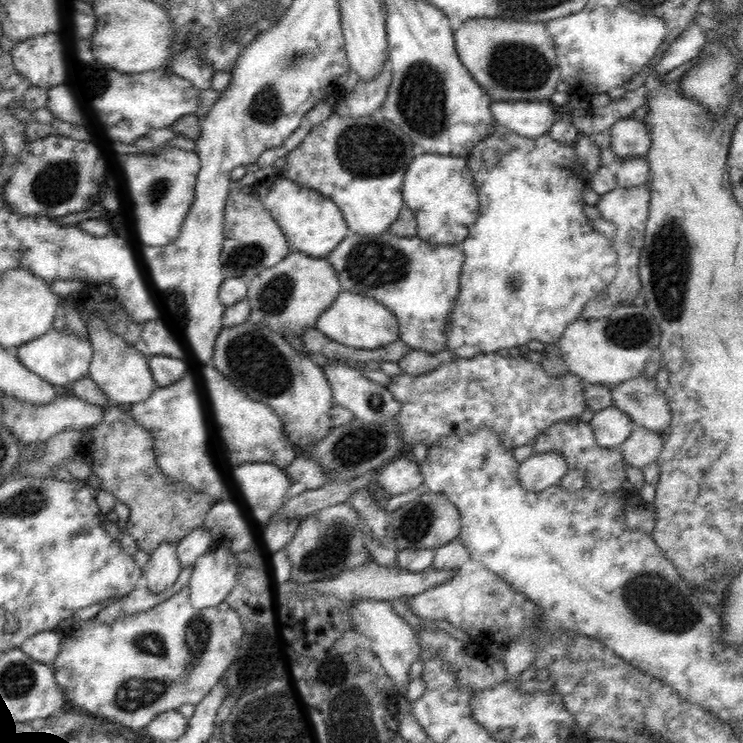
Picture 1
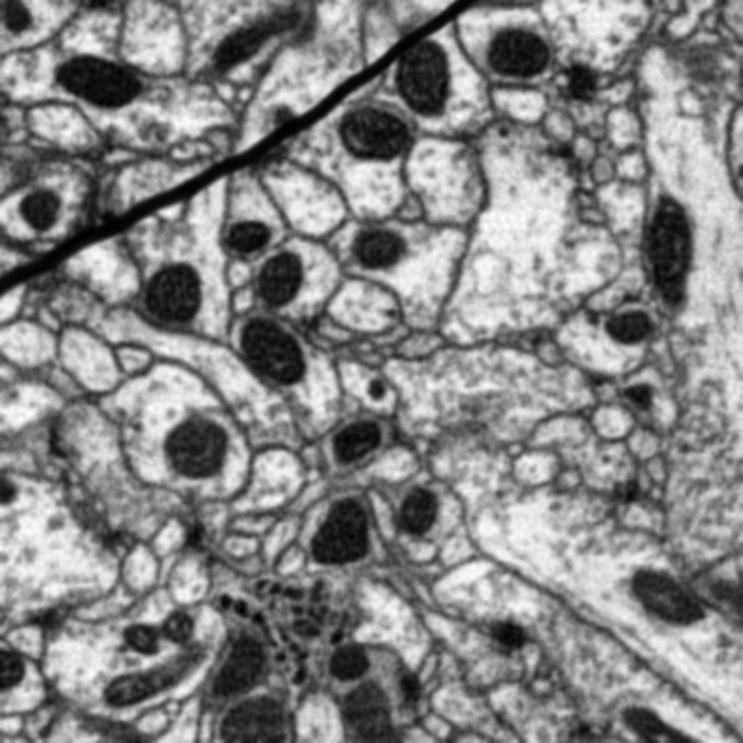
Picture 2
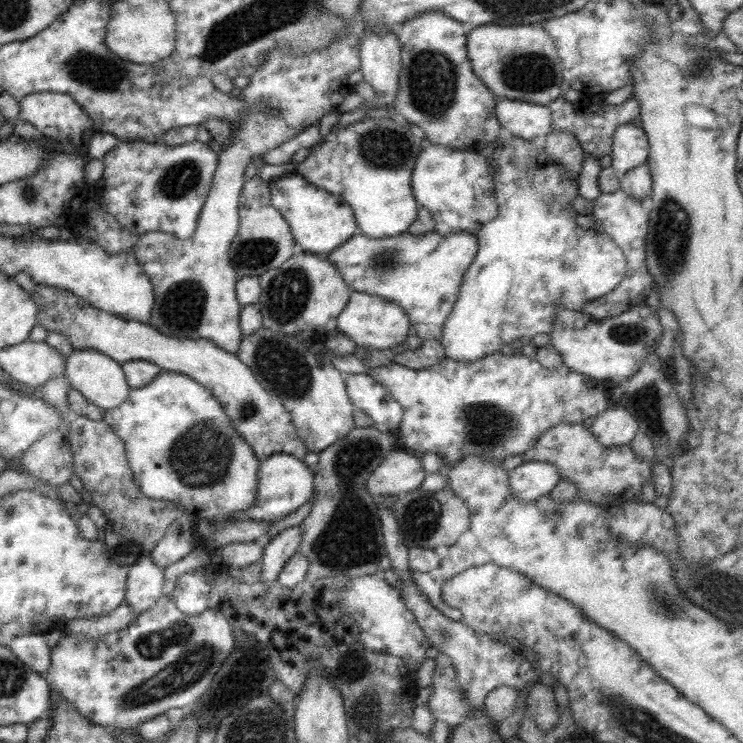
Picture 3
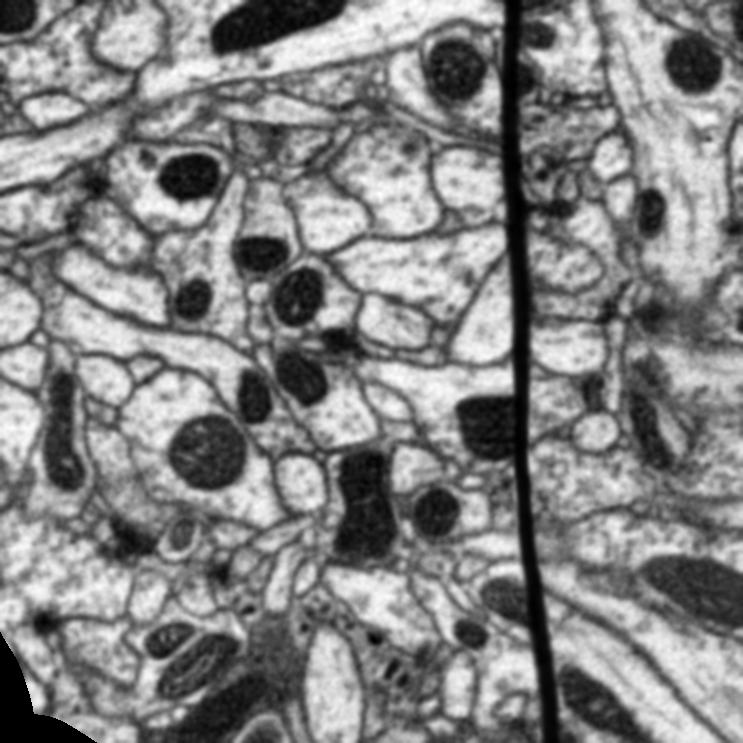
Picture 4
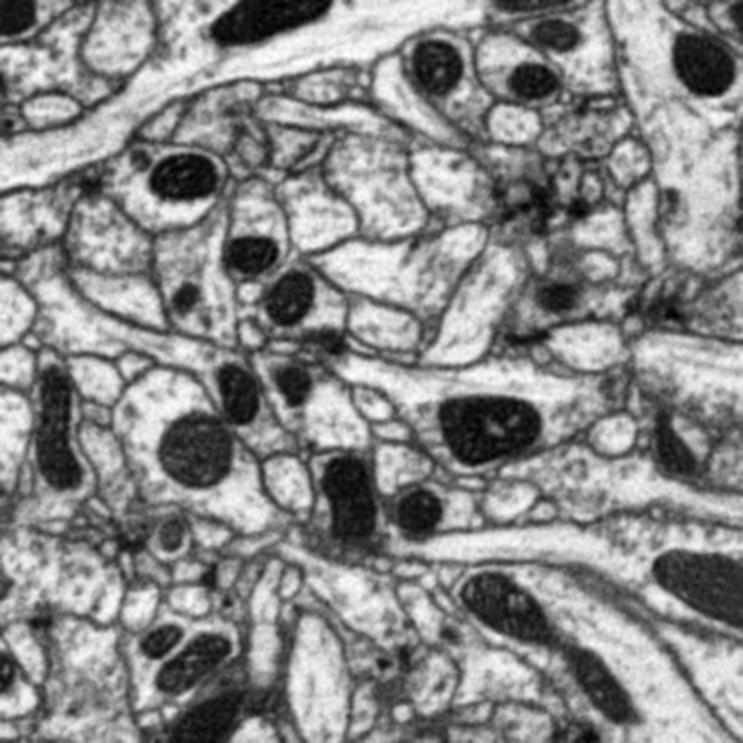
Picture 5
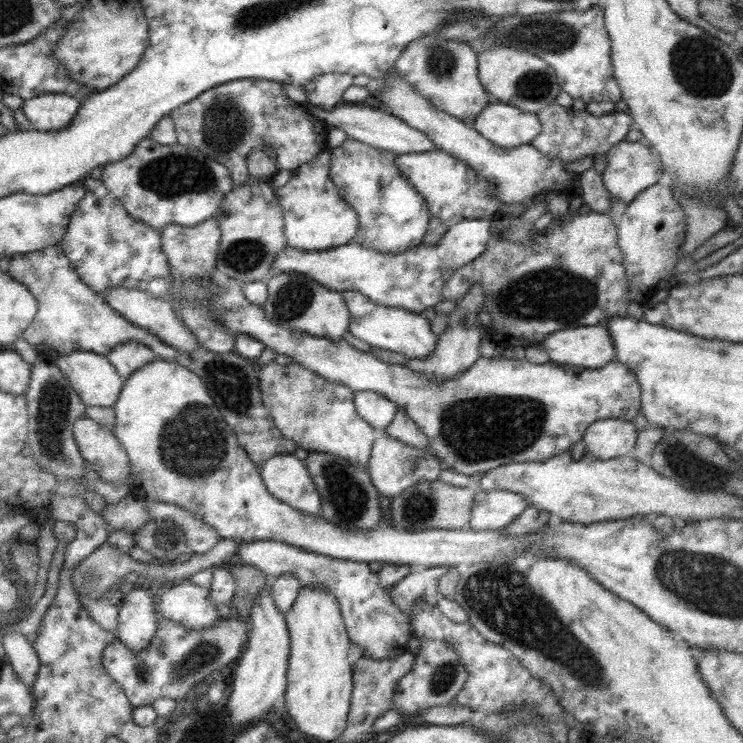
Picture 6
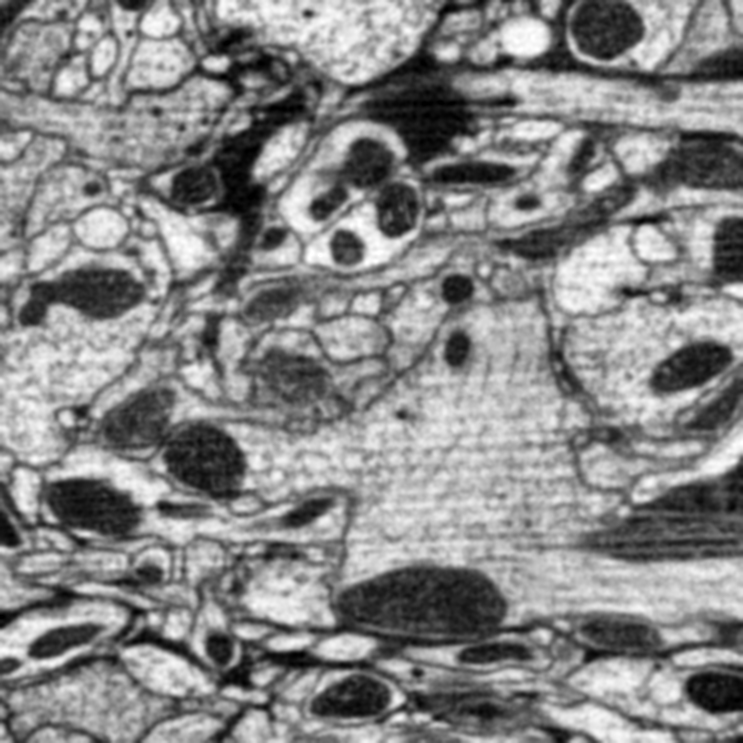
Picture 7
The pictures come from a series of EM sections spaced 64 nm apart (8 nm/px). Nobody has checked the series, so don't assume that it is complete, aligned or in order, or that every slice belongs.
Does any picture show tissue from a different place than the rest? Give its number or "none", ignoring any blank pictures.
7

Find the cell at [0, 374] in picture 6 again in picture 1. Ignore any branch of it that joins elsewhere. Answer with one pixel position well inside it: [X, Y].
[58, 358]

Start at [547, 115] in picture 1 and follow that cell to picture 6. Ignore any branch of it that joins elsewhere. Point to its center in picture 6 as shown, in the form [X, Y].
[505, 126]

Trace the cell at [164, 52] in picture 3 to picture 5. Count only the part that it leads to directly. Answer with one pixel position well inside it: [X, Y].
[124, 32]

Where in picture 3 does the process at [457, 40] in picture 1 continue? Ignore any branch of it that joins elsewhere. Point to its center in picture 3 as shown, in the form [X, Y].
[520, 63]

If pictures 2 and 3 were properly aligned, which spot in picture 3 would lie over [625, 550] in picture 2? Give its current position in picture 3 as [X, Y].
[627, 554]

